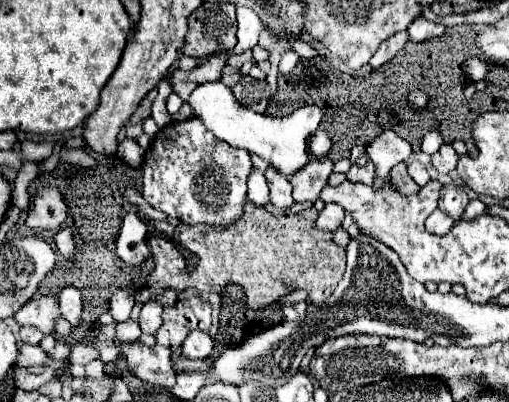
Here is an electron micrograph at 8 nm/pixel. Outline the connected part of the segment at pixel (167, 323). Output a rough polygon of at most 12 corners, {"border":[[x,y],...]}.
{"border":[[201,296],[163,308],[157,344],[177,350],[191,330],[209,332],[211,304]]}

